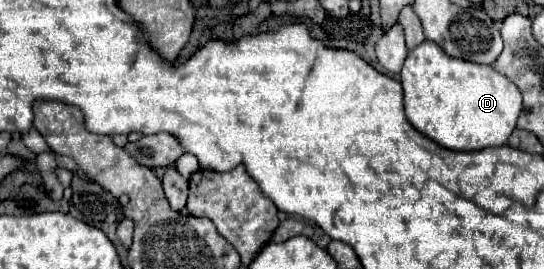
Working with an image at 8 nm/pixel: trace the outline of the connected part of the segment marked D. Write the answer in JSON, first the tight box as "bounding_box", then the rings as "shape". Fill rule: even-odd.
{"bounding_box":[401,40,521,152],"shape":[[[429,40],[409,52],[401,70],[401,84],[405,90],[405,116],[411,126],[449,150],[471,152],[489,146],[505,146],[507,138],[515,130],[521,112],[521,92],[507,76],[497,74],[495,68],[485,68],[467,60],[449,58],[445,56],[445,52],[441,52],[437,44]]]}

